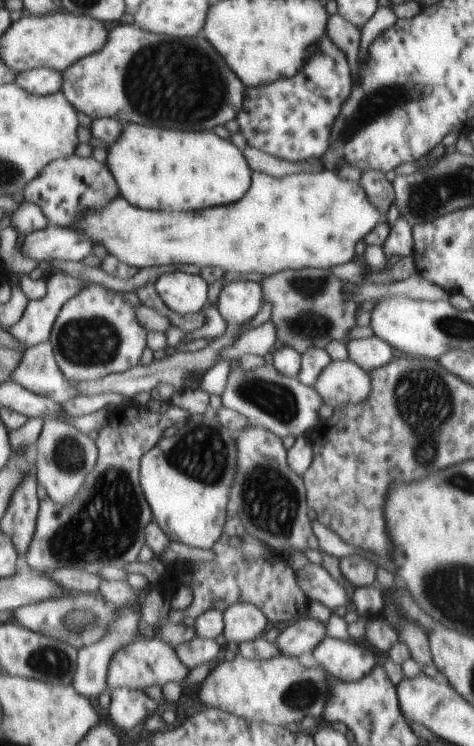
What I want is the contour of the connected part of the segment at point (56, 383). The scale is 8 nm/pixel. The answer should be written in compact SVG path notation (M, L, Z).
M50 340L28 347L11 379L17 380L23 388L28 388L37 396L51 398L55 402L63 403L79 395L77 386L73 381L66 380L59 368Z

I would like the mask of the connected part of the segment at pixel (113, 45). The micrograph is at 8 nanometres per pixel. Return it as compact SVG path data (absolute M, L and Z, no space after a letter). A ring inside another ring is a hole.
M135 22L132 24L121 24L116 26L109 33L109 40L107 40L107 44L105 44L105 48L103 48L101 52L78 60L63 73L53 68L40 68L25 71L19 73L16 83L19 84L21 88L27 90L29 94L33 95L47 96L50 94L59 94L59 92L63 91L65 96L69 99L69 102L71 102L79 112L83 112L83 114L90 116L92 120L97 118L112 118L119 120L119 122L124 125L137 123L155 126L155 124L157 124L157 98L161 98L161 128L185 128L185 130L212 130L215 126L225 126L227 122L236 118L235 114L237 114L237 110L241 108L241 103L244 102L245 96L244 84L241 84L241 80L233 74L233 71L230 68L225 66L225 62L221 60L220 53L205 40L202 31L192 37L171 37L169 35L147 32L147 30L144 30Z

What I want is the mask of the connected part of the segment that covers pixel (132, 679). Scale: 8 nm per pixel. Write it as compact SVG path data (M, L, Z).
M145 631L137 632L135 642L123 646L111 660L107 682L109 688L130 688L133 690L147 690L151 686L162 685L165 682L177 682L185 686L185 676L189 669L181 662L181 657L173 645L148 634Z

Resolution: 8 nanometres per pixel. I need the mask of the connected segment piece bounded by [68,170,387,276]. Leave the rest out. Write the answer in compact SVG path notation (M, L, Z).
M325 170L319 174L293 174L285 178L271 178L257 172L257 176L253 176L252 180L253 184L249 184L247 196L243 195L245 200L221 208L207 208L205 212L171 214L171 212L141 210L131 206L121 196L109 202L101 210L95 210L88 202L84 218L68 228L84 232L85 236L93 240L95 246L102 245L104 249L109 250L109 255L115 254L120 261L131 264L133 268L189 264L200 269L213 267L222 269L223 272L235 274L260 272L263 276L267 276L284 271L283 268L329 270L333 266L345 264L353 258L355 242L359 242L365 234L372 232L376 224L387 222L386 212L373 208L359 181L343 180L337 176L336 170Z

